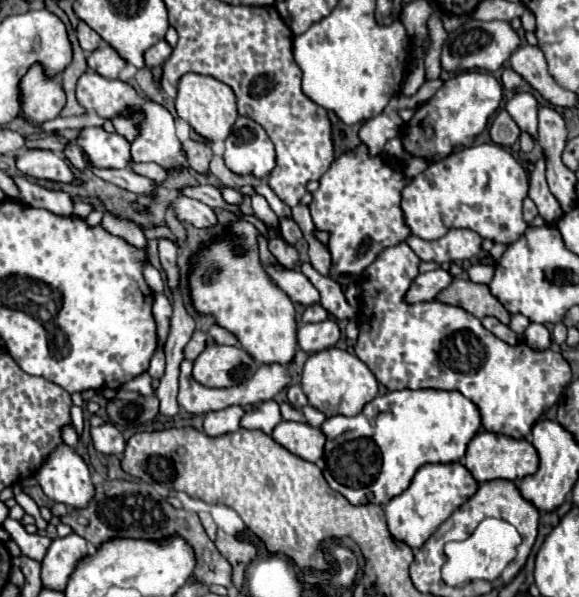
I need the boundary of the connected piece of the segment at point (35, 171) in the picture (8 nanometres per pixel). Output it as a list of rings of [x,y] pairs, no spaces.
[[[24,149],[18,153],[16,167],[34,179],[48,179],[56,183],[68,183],[68,185],[82,185],[74,173],[70,171],[70,165],[56,153],[44,151],[44,149]]]

